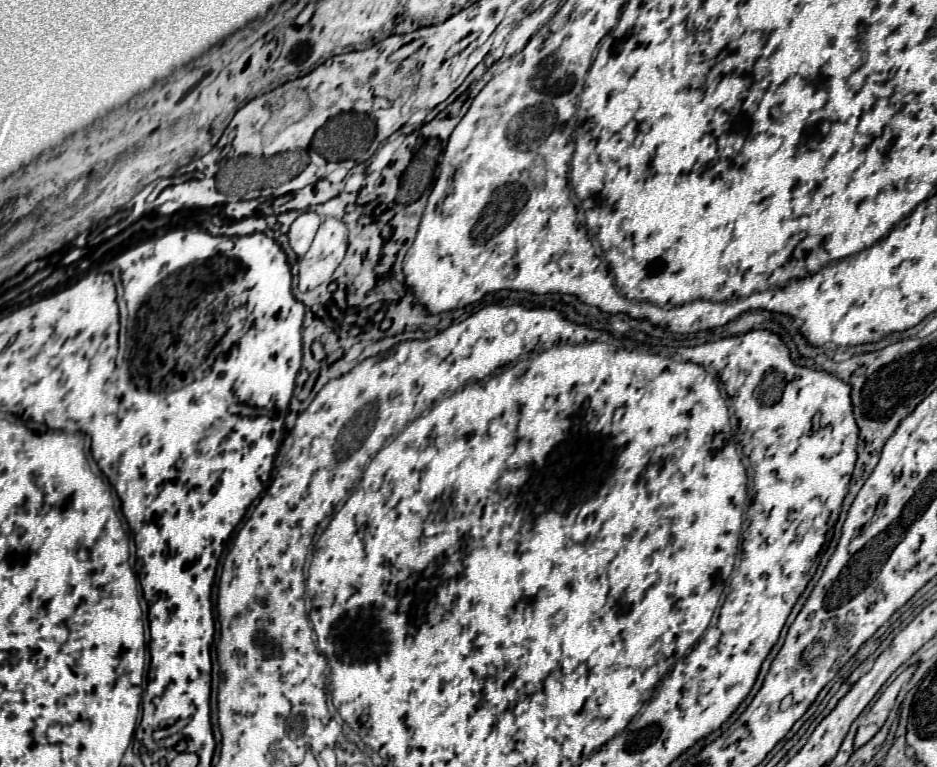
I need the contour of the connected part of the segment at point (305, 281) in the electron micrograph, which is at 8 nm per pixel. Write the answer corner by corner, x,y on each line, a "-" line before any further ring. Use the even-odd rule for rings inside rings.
326,218
322,224
320,224
320,230
310,246
310,250
306,252
304,258
300,258
300,282
298,282
298,290
300,292
308,292
308,290
314,290
316,286
320,286
322,282
326,282
334,270
338,268
338,264
342,262
344,254
346,254
346,224
336,220
336,218

